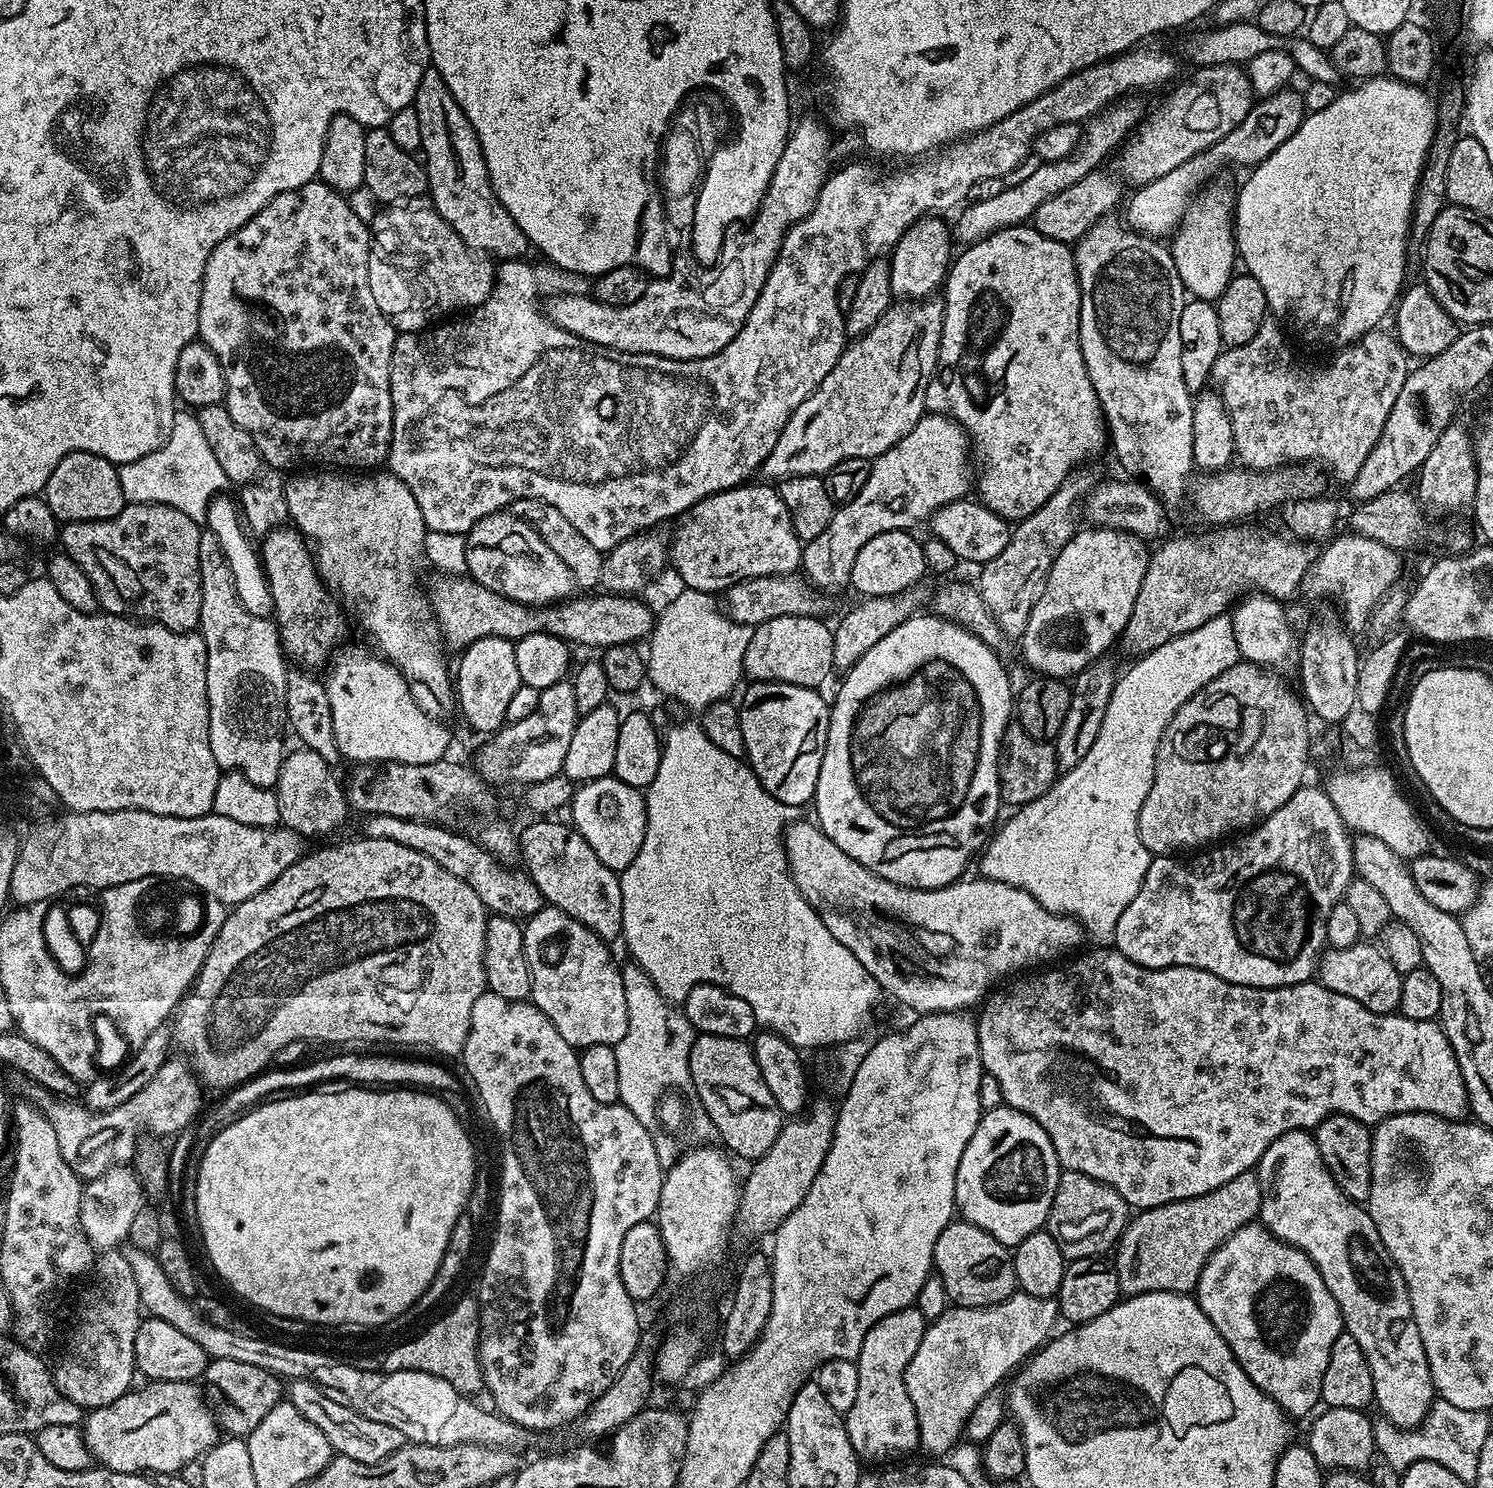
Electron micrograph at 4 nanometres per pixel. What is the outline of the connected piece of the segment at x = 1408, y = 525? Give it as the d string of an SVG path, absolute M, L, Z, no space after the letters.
M1393 490L1386 494L1378 494L1378 498L1359 501L1353 512L1351 508L1353 505L1347 499L1344 499L1345 501L1328 500L1329 498L1294 500L1283 505L1284 524L1289 528L1287 531L1301 542L1327 541L1329 538L1335 537L1343 529L1340 527L1348 520L1349 526L1352 527L1349 529L1355 535L1374 538L1376 542L1382 542L1382 546L1390 546L1397 550L1416 548L1419 546L1420 540L1429 536L1438 547L1445 548L1443 551L1449 556L1463 556L1464 553L1472 551L1474 528L1469 521L1468 525L1464 520L1456 520L1460 518L1448 518L1445 519L1448 520L1445 524L1436 524L1431 528L1427 518L1420 513L1422 505L1419 499L1411 491L1408 491L1409 493L1400 491L1404 490Z

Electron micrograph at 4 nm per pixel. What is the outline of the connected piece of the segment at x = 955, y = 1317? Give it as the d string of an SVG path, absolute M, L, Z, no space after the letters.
M1019 1290L994 1306L948 1306L937 1320L933 1319L922 1334L922 1342L918 1342L918 1350L914 1350L914 1358L904 1371L904 1385L910 1394L910 1402L914 1402L914 1410L920 1423L919 1447L933 1452L936 1455L933 1457L936 1458L943 1457L945 1452L951 1452L965 1435L968 1419L970 1414L974 1414L978 1402L982 1402L982 1398L986 1398L990 1390L1000 1388L1053 1335L1052 1327L1056 1320L1058 1321L1058 1304L1055 1299L1034 1298Z

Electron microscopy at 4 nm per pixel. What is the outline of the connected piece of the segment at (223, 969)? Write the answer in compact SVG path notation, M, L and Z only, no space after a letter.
M359 839L301 855L290 870L282 870L274 882L254 894L254 898L246 898L246 902L235 905L224 919L222 930L218 930L202 970L196 975L192 987L185 992L170 1024L175 1047L180 1047L185 1052L181 1053L190 1058L193 1073L207 1087L209 1084L212 1088L232 1090L245 1081L251 1081L258 1077L256 1075L264 1067L263 1072L272 1064L271 1060L279 1057L285 1046L295 1040L317 1040L320 1044L352 1044L355 1040L361 1040L364 1044L413 1044L416 1048L429 1048L444 1056L459 1057L463 1053L464 1043L470 1034L470 1010L474 1010L474 1002L478 1002L488 987L484 947L490 913L482 898L478 898L478 894L474 894L462 878L454 878L450 870L442 870L434 858L426 858L426 854L418 854L418 850L410 850L410 846L398 846L398 842Z

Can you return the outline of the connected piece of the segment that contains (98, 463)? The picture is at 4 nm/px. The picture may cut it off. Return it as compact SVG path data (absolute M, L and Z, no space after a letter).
M89 452L66 454L66 458L62 458L58 466L54 466L54 474L50 474L46 482L42 499L50 506L57 521L69 524L113 520L124 509L126 503L117 465Z

